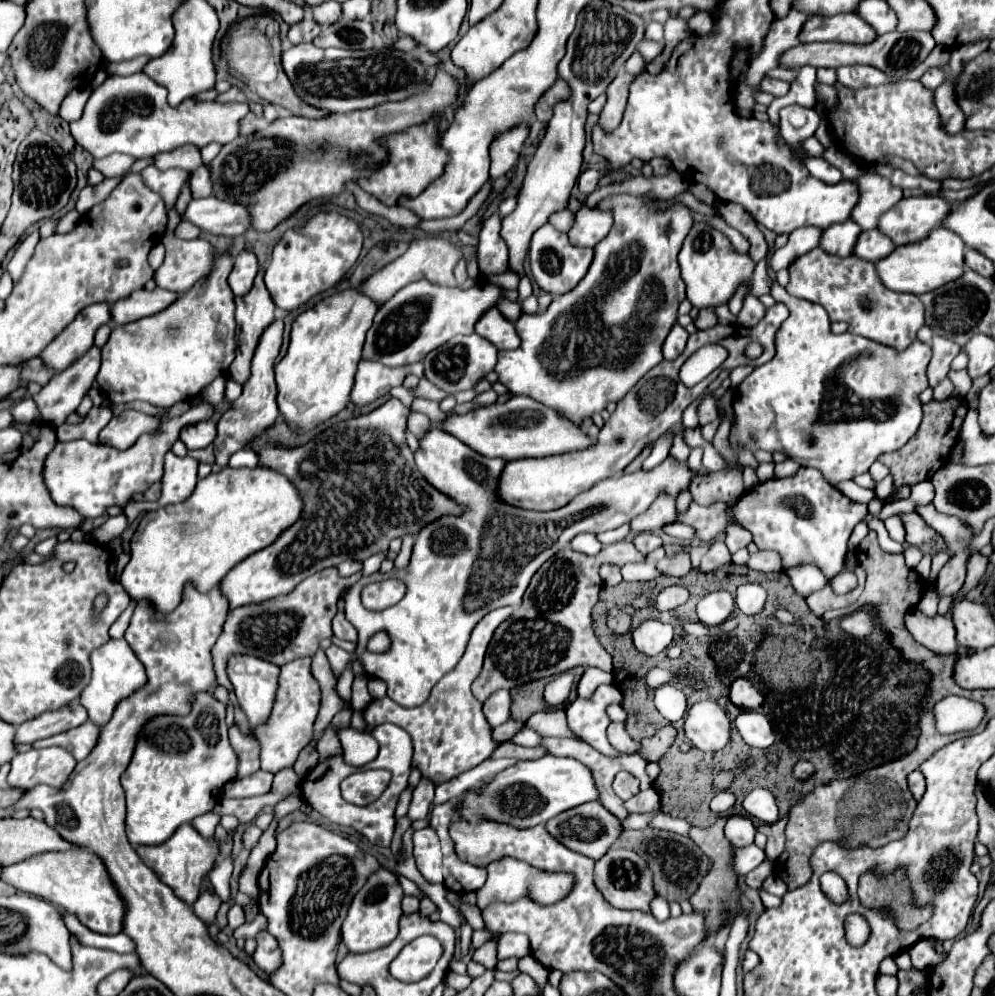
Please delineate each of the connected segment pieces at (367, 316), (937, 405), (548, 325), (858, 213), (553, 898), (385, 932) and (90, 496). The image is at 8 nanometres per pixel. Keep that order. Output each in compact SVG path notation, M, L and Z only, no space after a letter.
M350 287L318 301L296 317L292 323L288 353L274 367L278 409L290 427L308 431L346 407L354 373L362 357L364 337L378 307L378 301L362 295L356 287Z
M946 399L946 401L926 403L922 407L922 411L924 411L924 419L922 419L916 435L902 449L898 449L894 453L884 453L878 457L878 461L890 469L890 473L894 477L894 489L898 485L914 485L924 479L930 479L942 467L942 463L948 461L950 447L958 441L960 427L962 427L968 407L960 399Z
M630 195L608 197L598 205L614 211L614 225L598 247L594 247L594 261L586 277L566 295L554 297L544 313L524 313L516 323L522 345L516 351L500 351L494 367L498 381L504 383L510 393L538 399L558 409L576 425L580 425L584 417L602 411L608 401L622 399L646 371L662 361L662 343L678 319L680 301L686 297L676 257L692 227L690 209L676 203L666 211L654 211L644 197Z
M872 167L866 169L858 179L854 179L854 185L860 191L860 199L851 212L851 219L864 231L874 229L878 217L888 211L898 199L902 199L902 189L894 187Z
M502 857L488 865L488 879L484 887L476 891L476 905L478 909L484 909L490 903L514 903L518 899L528 897L530 901L546 907L546 905L554 905L562 901L572 889L574 889L574 875L570 873L550 873L550 871L530 867L524 861Z
M386 869L376 871L368 879L368 883L356 893L348 909L348 915L342 923L342 943L346 945L346 949L350 953L366 953L366 951L374 951L392 943L398 935L398 919L402 915L402 907L400 907L402 897L404 893L398 883L398 877Z
M208 403L190 407L184 415L162 421L154 437L142 435L136 445L126 451L118 451L104 443L90 443L86 439L74 439L68 443L60 441L44 461L44 483L58 505L72 505L82 517L102 517L106 515L106 507L124 507L134 493L142 493L150 483L160 481L164 453L178 439L178 431L186 423L196 423L210 417L214 417L214 409Z

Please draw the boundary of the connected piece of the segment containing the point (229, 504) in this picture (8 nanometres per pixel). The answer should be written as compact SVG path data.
M256 467L256 469L224 469L220 473L210 473L206 479L200 479L194 493L176 505L158 507L152 513L152 519L140 527L132 541L132 553L126 569L120 575L120 583L126 593L140 601L148 599L150 605L162 613L170 613L182 599L182 587L186 581L192 581L198 591L208 591L216 583L220 583L226 573L244 561L248 555L268 547L274 539L288 529L300 515L302 499L296 487L280 473Z

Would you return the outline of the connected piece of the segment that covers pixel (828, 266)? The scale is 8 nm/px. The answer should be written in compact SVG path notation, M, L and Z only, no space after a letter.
M812 249L790 265L790 283L786 285L786 291L794 297L822 305L828 311L828 317L832 321L848 323L848 333L862 335L862 337L882 343L886 347L894 347L896 351L904 351L906 347L910 347L910 343L916 341L918 329L924 325L922 301L910 293L896 293L896 291L886 289L880 283L878 275L874 273L874 263L858 259L858 257L840 259L840 257L832 257L832 255L824 253L822 249Z

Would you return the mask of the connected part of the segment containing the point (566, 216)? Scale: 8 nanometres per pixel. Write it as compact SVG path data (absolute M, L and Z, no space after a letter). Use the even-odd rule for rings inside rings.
M562 209L562 211L558 211L558 213L554 213L554 215L550 215L550 219L548 219L548 223L550 225L556 225L556 229L560 229L560 231L568 231L570 229L570 225L572 225L572 215L570 215L570 211L568 209Z

